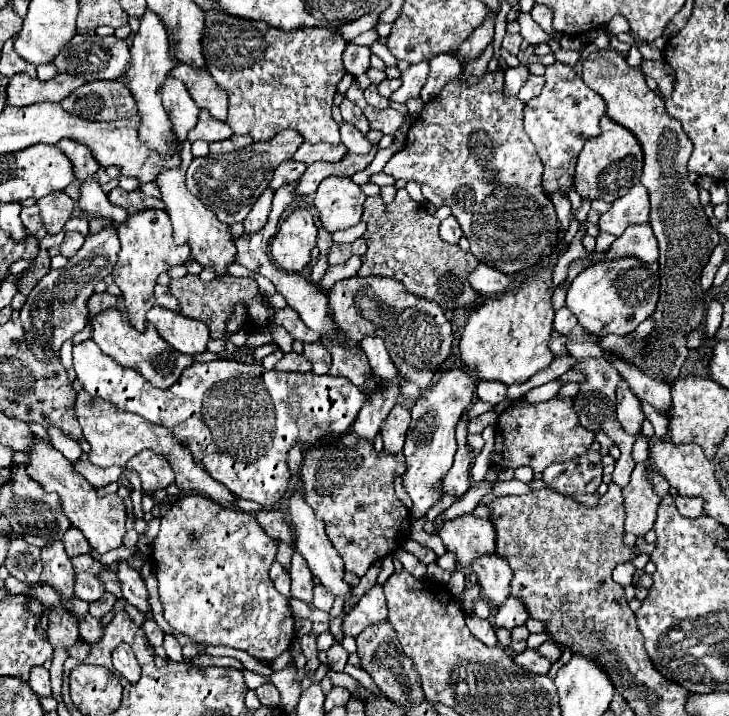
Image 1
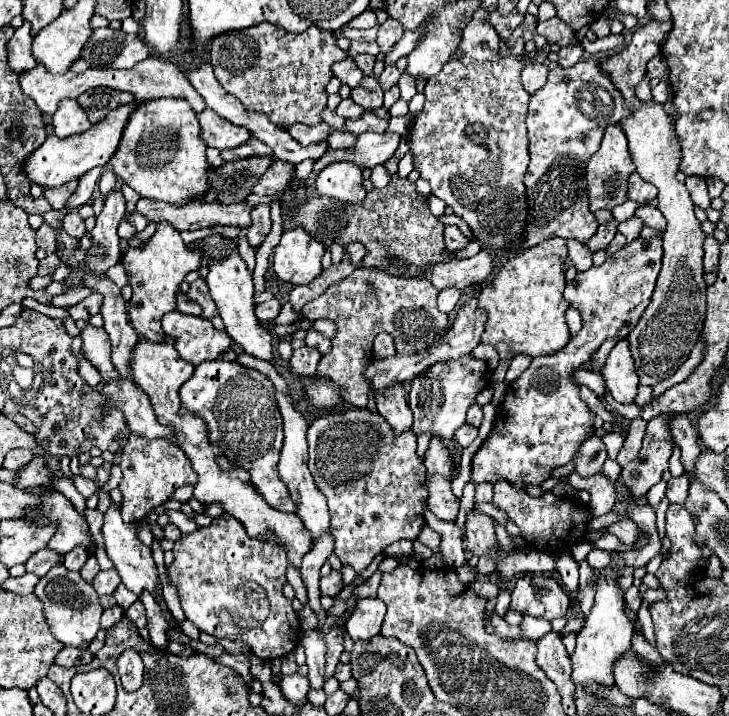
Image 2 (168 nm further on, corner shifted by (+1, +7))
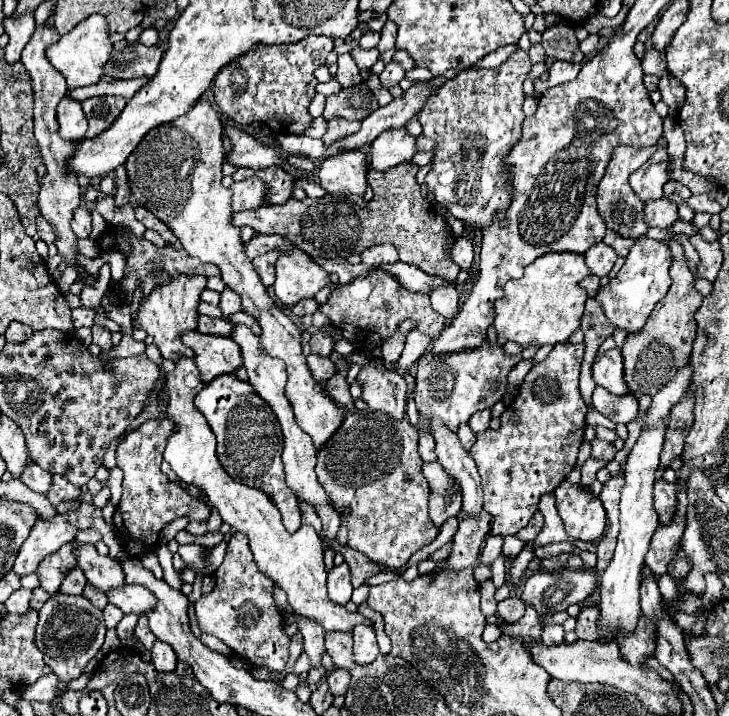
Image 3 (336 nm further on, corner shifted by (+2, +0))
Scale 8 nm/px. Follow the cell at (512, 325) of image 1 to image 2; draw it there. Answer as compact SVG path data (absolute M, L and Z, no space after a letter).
M552 237L506 261L500 273L494 275L478 295L478 307L484 309L488 317L480 337L482 345L496 347L498 343L506 343L512 357L520 353L540 357L560 351L570 341L570 333L564 321L568 303L562 297L566 255L566 241Z

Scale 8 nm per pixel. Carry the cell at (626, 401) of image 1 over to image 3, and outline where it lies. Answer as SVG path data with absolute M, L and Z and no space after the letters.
M613 348L603 354L597 354L593 362L593 380L601 384L611 394L627 394L627 386L621 370L621 350Z

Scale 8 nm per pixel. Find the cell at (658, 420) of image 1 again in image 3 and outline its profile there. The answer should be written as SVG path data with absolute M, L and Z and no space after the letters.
M676 458L671 464L672 468L677 476L677 514L673 518L673 522L669 526L659 526L653 540L651 540L651 548L647 552L647 558L645 558L645 564L653 570L653 574L661 576L661 574L667 574L667 566L669 562L675 558L675 550L679 546L679 540L683 536L683 530L685 530L685 508L687 508L687 494L686 487L683 482L678 478L682 459Z

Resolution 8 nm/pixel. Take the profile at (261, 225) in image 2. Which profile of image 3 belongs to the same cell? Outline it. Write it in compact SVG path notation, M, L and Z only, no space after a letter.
M273 250L273 254L263 254L261 258L253 260L253 266L259 272L259 276L261 276L261 280L267 288L273 286L273 282L275 282L275 262L277 262L277 258L279 258L279 254Z

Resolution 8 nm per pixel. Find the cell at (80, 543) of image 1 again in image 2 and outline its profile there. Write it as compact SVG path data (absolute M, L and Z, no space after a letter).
M78 545L78 547L74 547L72 551L68 551L68 553L64 555L64 567L70 569L70 571L80 571L80 567L84 565L86 559L88 559L86 547Z

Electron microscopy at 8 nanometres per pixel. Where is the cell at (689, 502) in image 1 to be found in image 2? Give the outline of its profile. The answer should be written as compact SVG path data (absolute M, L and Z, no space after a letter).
M672 477L668 481L668 491L666 491L666 497L670 503L676 503L676 505L684 505L686 503L686 497L688 497L688 487L690 487L690 481L688 477Z

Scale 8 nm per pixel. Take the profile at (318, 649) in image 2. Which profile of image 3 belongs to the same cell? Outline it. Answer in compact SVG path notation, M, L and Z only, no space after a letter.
M299 616L297 618L297 628L303 634L305 654L309 656L311 664L313 666L321 664L321 656L325 652L325 644L323 644L325 630L321 630L321 626L317 626L317 622L313 622L311 618L305 618L305 616Z

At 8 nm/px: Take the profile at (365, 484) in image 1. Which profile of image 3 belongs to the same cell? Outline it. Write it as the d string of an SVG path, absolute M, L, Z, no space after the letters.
M355 412L345 418L341 430L333 434L333 438L319 450L317 456L317 480L325 488L329 502L339 508L349 508L349 514L343 514L341 520L349 528L349 546L369 556L373 562L385 564L395 570L407 564L407 560L423 546L431 544L439 528L429 518L429 486L421 472L423 460L417 454L417 428L409 424L409 420L393 420L383 412Z

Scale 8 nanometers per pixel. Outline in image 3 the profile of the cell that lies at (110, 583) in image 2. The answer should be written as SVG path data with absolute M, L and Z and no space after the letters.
M125 584L117 590L113 590L113 594L107 594L107 598L111 604L121 608L125 614L133 612L137 616L145 616L157 604L157 598L153 594L149 594L149 590L145 586L139 586L139 584Z

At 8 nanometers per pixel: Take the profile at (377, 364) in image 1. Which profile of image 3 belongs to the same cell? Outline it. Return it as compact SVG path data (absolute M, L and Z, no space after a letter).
M411 320L409 322L401 322L399 330L389 340L383 342L381 350L383 350L383 360L385 362L397 362L399 360L399 356L403 352L403 346L405 346L405 338L413 330L415 330L415 324Z

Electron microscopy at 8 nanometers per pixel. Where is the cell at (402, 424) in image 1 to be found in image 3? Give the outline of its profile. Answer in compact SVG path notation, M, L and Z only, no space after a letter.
M369 362L361 368L357 382L363 388L361 398L371 410L385 412L395 420L401 420L405 416L407 384L403 376L399 376L397 372L381 370L375 362Z

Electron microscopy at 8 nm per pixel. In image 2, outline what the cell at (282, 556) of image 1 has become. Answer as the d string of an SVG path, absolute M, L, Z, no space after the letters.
M291 565L288 566L286 571L287 581L293 587L295 593L295 597L300 600L303 605L307 604L307 590L302 582L300 573L297 569L293 568Z

